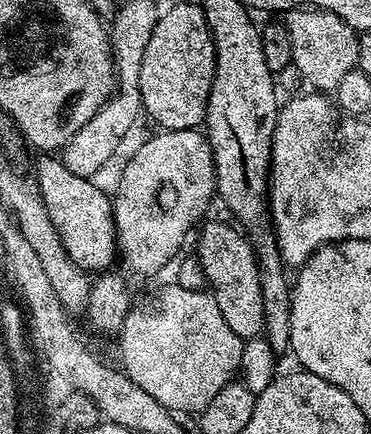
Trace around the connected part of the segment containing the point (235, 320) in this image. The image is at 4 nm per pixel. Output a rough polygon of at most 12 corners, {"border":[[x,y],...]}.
{"border":[[205,222],[194,255],[222,318],[263,332],[257,252]]}

